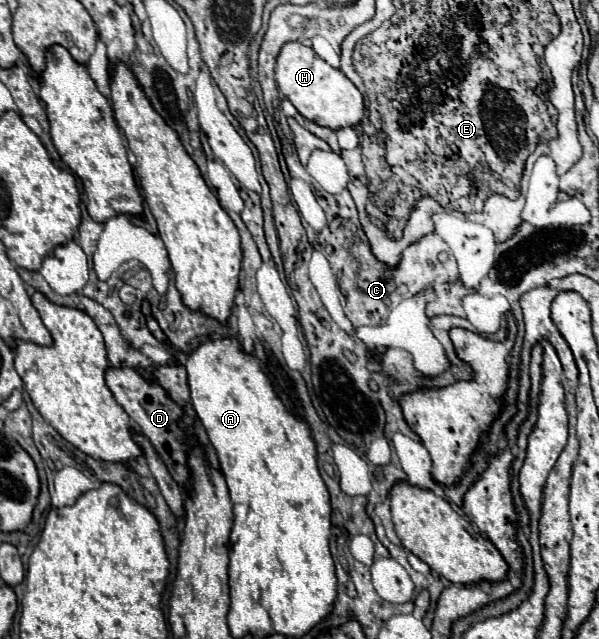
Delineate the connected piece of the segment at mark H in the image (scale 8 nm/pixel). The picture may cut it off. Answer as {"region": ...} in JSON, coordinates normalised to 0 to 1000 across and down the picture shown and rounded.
{"region":[[[481,66],[467,78],[461,97],[461,131],[474,153],[481,153],[491,169],[531,197],[568,203],[574,197],[594,197],[608,185],[608,156],[598,138],[561,106],[534,94],[518,72],[501,66]]]}

